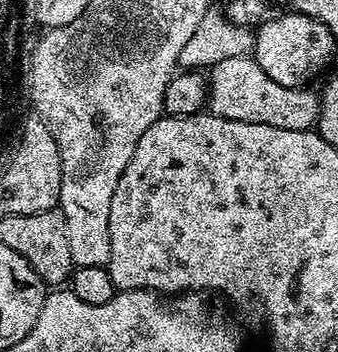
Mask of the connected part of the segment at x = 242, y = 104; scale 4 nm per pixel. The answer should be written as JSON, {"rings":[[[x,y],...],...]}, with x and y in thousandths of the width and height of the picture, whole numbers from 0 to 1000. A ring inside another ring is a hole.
{"rings":[[[689,159],[678,170],[654,170],[618,199],[618,313],[666,341],[917,369],[944,344],[944,284],[947,270],[935,259],[929,267],[920,250],[820,239],[743,159]]]}

